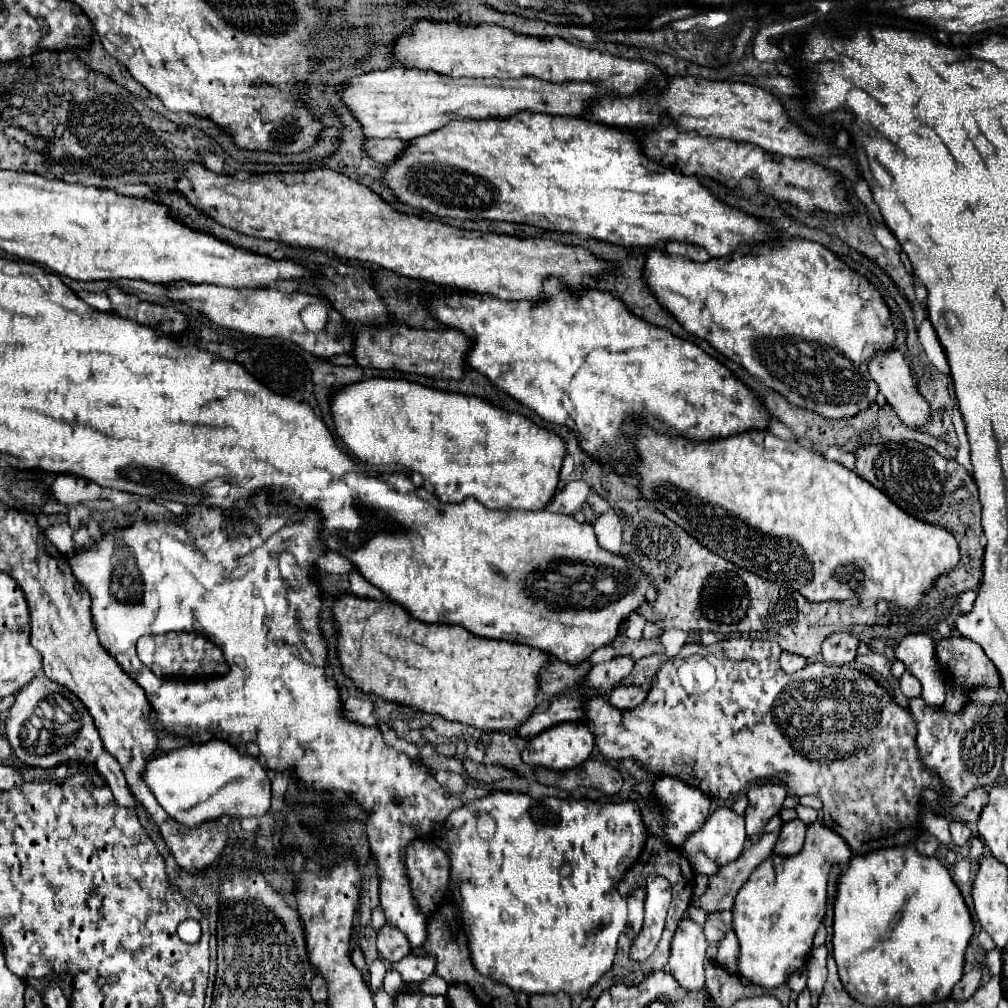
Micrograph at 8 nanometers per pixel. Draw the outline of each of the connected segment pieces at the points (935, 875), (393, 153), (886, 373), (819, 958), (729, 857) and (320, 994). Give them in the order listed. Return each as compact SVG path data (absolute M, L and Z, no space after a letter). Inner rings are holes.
M903 845L855 855L851 859L847 873L839 879L833 931L833 953L839 977L855 1001L865 1005L913 1007L919 1005L919 1001L931 1005L951 995L963 975L965 949L973 935L973 919L945 865L935 857L921 855L913 845Z
M365 139L363 153L383 165L395 161L395 157L407 147L407 141L399 139Z
M897 349L873 355L869 361L869 373L879 387L879 393L883 393L905 425L919 427L927 421L927 401L919 397L911 369Z
M825 945L813 947L809 951L809 957L807 957L807 967L809 967L807 989L811 991L813 997L819 997L821 991L823 991L823 983L825 983L825 977L827 977L825 959L827 959L827 947Z
M717 809L705 825L689 837L683 847L683 855L691 861L695 853L703 851L717 865L727 865L739 857L747 841L745 819L733 809Z
M315 977L313 979L313 983L311 983L311 999L313 1001L325 1001L327 999L327 987L325 987L325 981L323 981L323 977Z

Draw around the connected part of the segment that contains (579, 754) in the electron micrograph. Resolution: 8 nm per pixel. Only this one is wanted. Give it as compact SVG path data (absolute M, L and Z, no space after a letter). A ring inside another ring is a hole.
M569 721L559 723L529 741L523 751L523 761L529 765L543 765L547 769L563 771L587 761L593 747L595 737L589 731L589 725Z

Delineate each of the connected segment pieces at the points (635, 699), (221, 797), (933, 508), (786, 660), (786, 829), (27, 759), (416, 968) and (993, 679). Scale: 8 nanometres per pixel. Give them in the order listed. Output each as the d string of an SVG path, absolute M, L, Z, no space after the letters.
M619 685L611 691L609 695L609 703L615 705L617 709L631 709L643 703L647 691L639 685Z
M219 739L191 743L151 759L143 779L169 817L187 827L197 827L225 813L233 817L261 817L271 807L271 781L263 761L241 755L233 745Z
M885 441L885 443L865 445L865 447L859 447L855 451L855 473L861 475L863 479L867 479L873 487L877 487L877 489L881 487L885 491L885 495L895 505L899 505L905 513L909 513L911 517L915 517L923 523L945 527L957 539L959 551L961 551L961 559L959 559L957 567L953 571L941 575L935 581L935 589L941 595L955 597L955 595L959 595L967 589L975 589L979 585L981 563L983 563L983 549L981 549L981 543L979 543L979 537L981 537L981 505L979 505L979 499L977 499L977 485L969 477L965 467L961 467L957 461L941 457L935 449L931 449L923 443L917 443L917 441Z
M783 651L781 653L781 667L785 673L795 673L799 669L803 669L807 665L807 659L801 657L801 655L795 655L795 653L787 653Z
M793 819L793 821L785 823L781 829L781 835L779 835L779 841L775 845L775 853L779 853L779 855L799 853L805 843L805 831L807 831L807 825L801 819Z
M35 677L29 685L25 685L17 693L15 703L11 705L7 721L5 721L5 735L13 747L13 753L25 765L49 769L49 767L55 767L59 763L69 763L69 761L93 763L97 771L103 775L103 779L109 783L119 805L123 807L137 805L131 791L127 789L125 777L121 773L121 765L117 763L113 755L105 751L103 741L93 725L89 711L67 687L47 677Z
M407 955L403 961L393 965L395 971L401 973L405 983L423 983L429 975L435 973L435 961L431 961L431 955L427 957L417 957L417 955Z
M949 637L939 641L937 659L943 667L943 673L963 687L997 687L1001 683L997 669L993 661L987 659L983 647L967 637Z

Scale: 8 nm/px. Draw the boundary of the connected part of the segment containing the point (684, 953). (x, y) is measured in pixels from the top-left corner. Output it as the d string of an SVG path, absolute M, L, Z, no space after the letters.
M689 917L681 919L671 941L669 971L687 991L697 991L705 985L705 951L703 927Z

